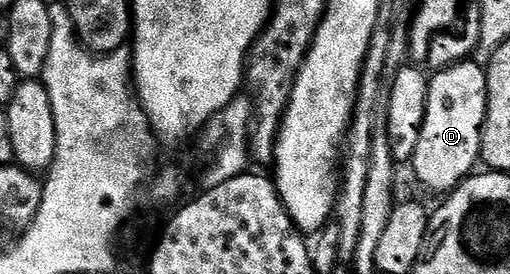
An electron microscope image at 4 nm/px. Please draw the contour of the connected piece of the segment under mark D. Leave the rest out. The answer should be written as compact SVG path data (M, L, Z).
M473 58L462 60L460 64L442 68L429 76L427 110L411 169L418 182L433 192L452 192L478 167L481 159L481 127L487 114L487 78L485 68L476 62Z

